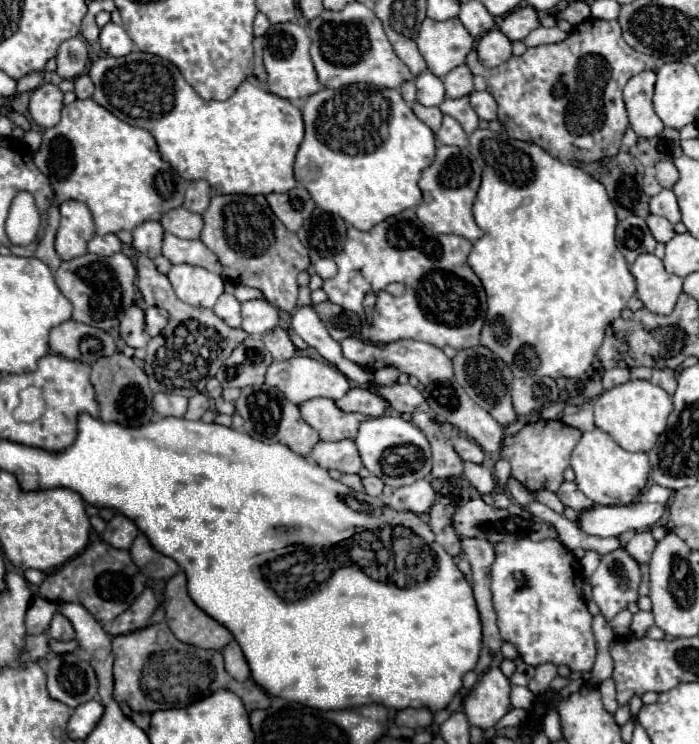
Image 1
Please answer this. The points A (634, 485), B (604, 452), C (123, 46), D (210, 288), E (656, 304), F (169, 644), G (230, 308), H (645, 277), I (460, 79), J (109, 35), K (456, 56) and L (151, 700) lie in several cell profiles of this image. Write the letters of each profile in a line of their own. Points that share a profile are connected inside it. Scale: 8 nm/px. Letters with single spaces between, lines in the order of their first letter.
A B
C J
D
E H
F L
G
I
K

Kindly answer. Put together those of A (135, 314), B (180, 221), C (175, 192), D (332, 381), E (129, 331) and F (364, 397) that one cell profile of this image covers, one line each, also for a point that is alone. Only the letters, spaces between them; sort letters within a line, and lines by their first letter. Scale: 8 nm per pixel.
A E
B
C
D
F

